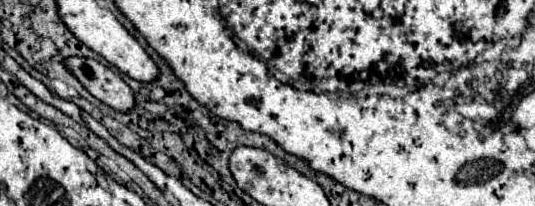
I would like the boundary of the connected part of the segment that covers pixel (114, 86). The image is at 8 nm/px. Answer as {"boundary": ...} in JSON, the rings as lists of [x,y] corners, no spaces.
{"boundary":[[[83,56],[67,58],[67,62],[63,64],[97,100],[105,102],[117,112],[127,112],[133,108],[135,104],[133,90],[121,80],[117,72],[113,72],[105,64]]]}

